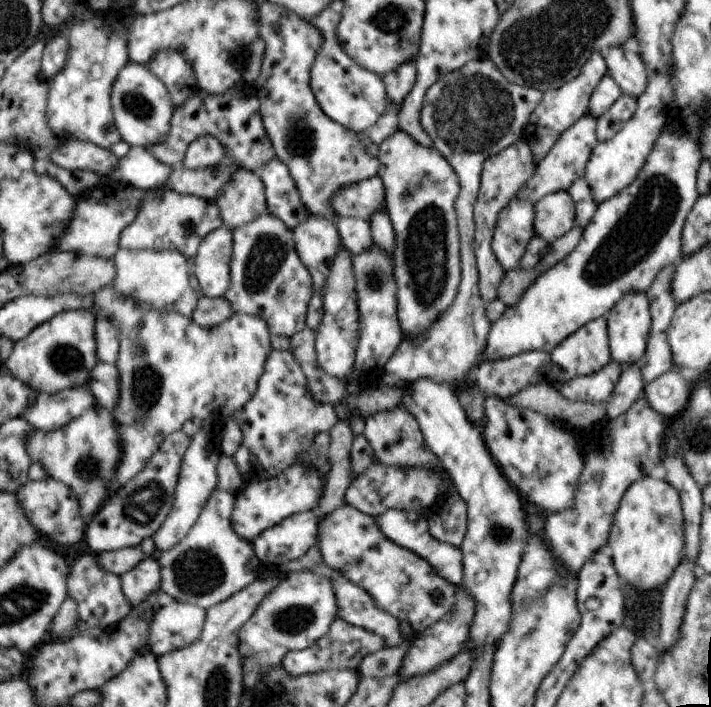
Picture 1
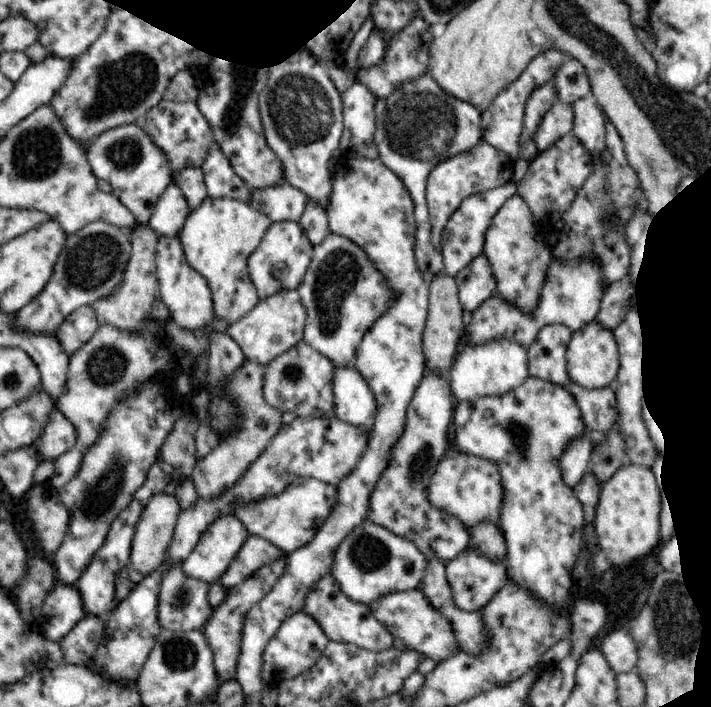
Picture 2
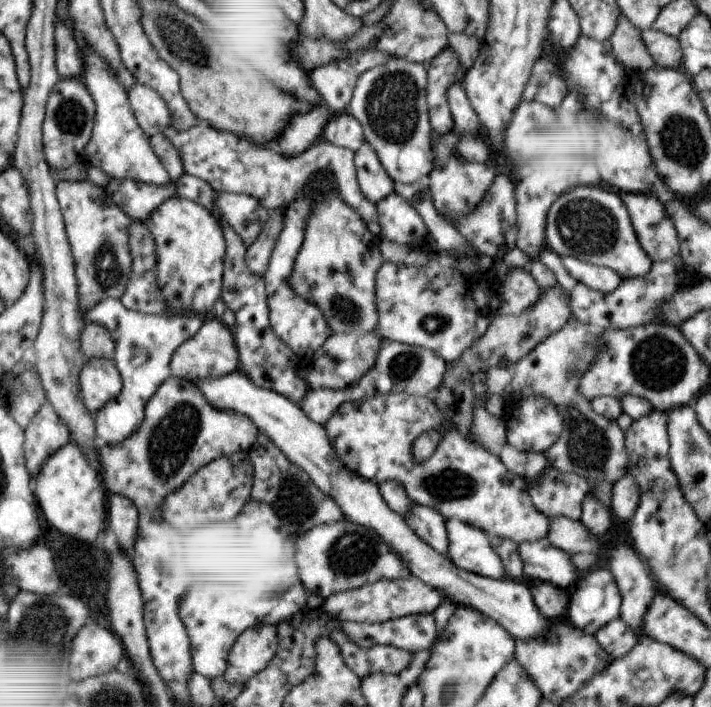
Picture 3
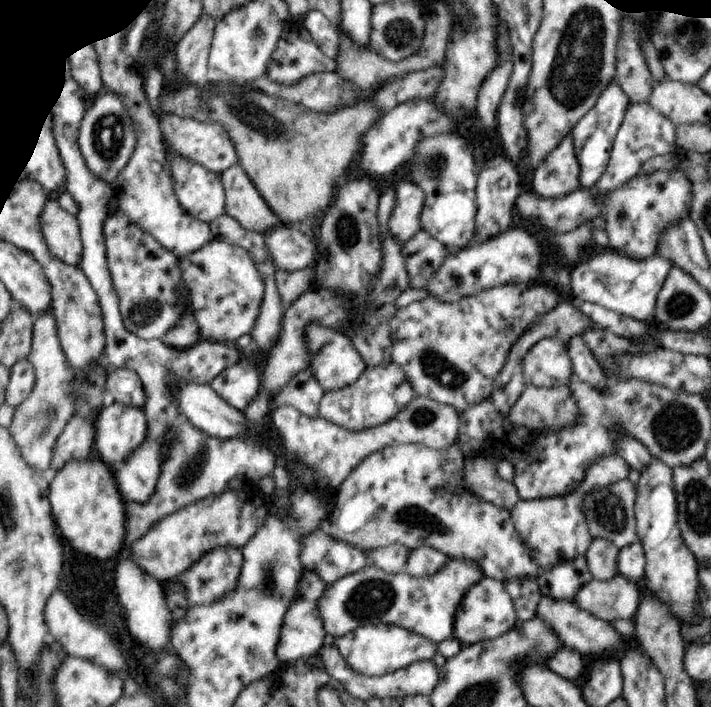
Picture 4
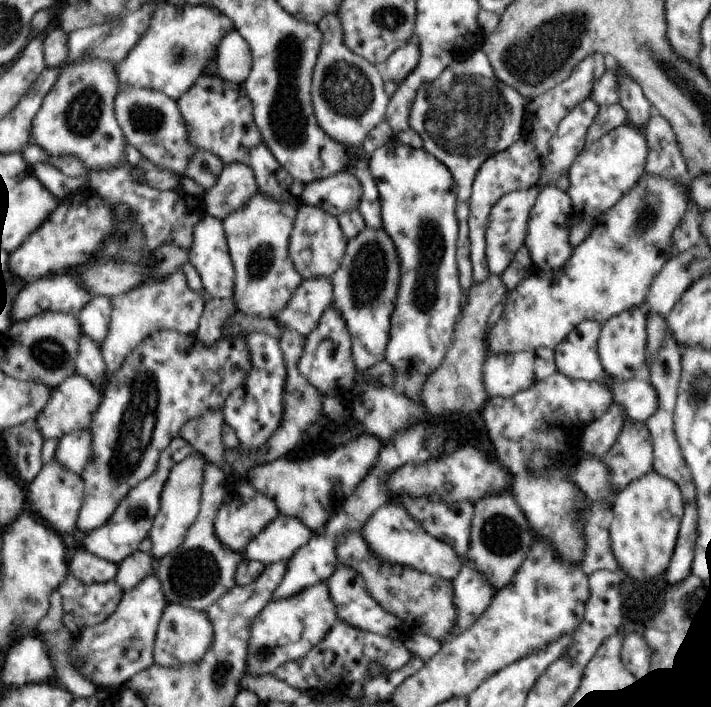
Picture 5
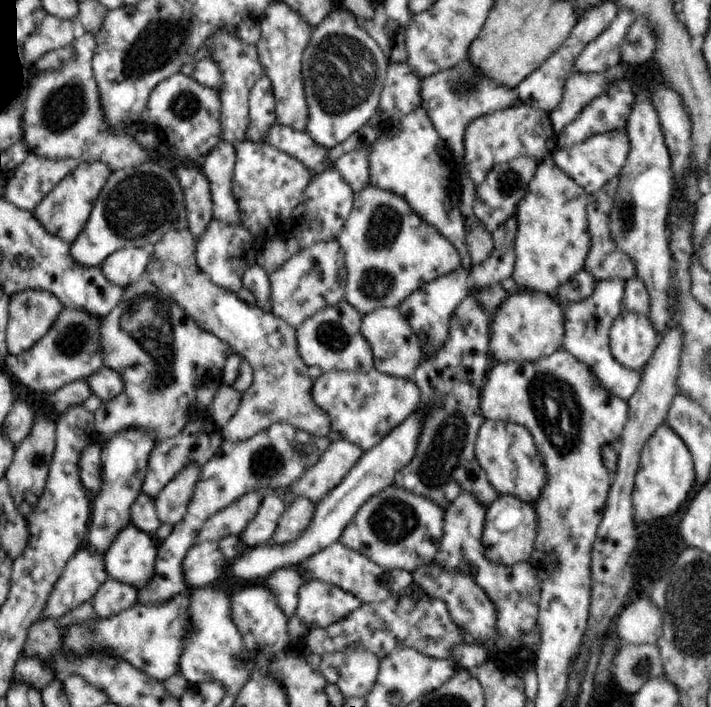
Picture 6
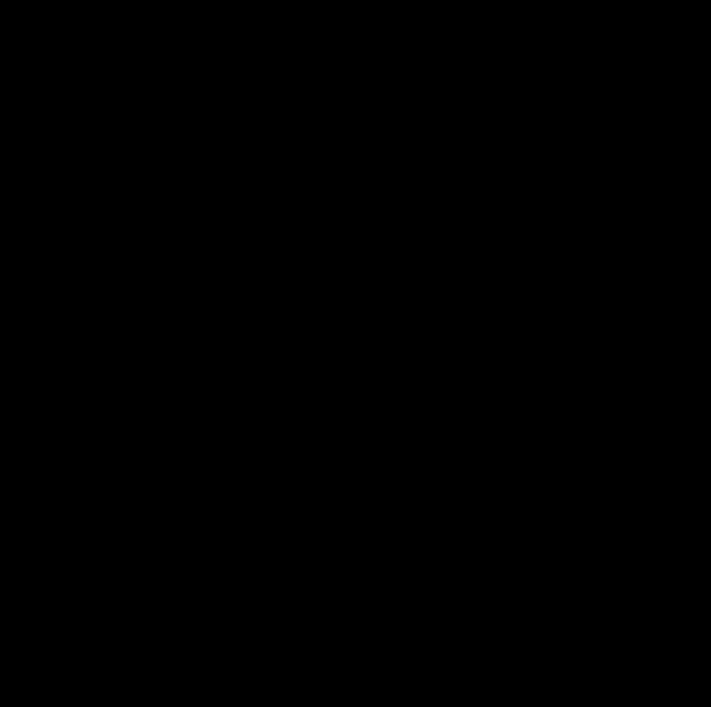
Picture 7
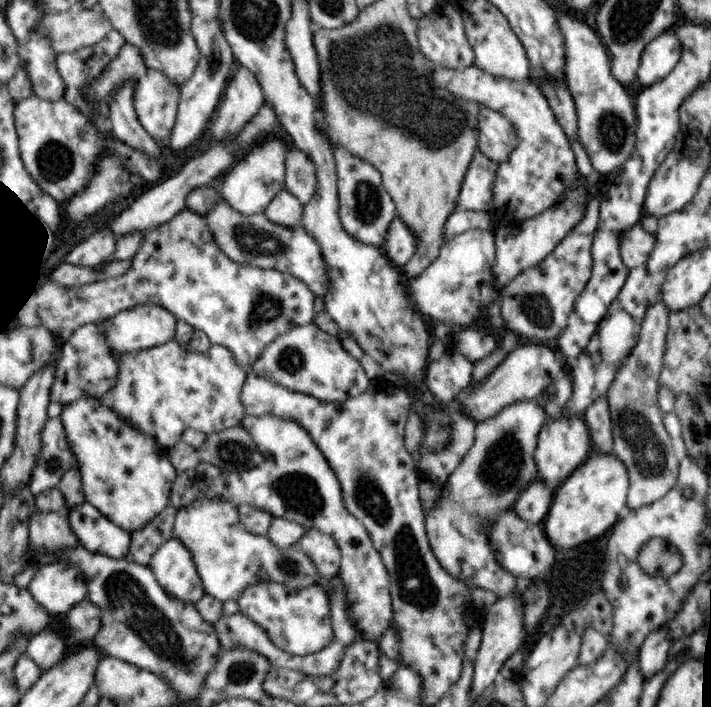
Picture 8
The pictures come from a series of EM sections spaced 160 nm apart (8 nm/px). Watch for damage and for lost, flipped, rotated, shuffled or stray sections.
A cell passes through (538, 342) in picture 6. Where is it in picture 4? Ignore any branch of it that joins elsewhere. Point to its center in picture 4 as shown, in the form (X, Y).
(238, 385)

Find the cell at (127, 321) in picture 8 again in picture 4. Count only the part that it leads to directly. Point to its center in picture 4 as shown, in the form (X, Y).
(546, 364)

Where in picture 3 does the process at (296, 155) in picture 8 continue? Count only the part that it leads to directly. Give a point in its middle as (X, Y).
(372, 181)

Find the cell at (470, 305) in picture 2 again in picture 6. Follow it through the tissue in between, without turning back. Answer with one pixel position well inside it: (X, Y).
(450, 380)

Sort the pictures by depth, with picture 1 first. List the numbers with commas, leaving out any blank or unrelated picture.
1, 5, 2, 6, 3, 4, 8

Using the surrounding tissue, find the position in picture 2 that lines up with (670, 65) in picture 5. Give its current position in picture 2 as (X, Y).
(628, 62)

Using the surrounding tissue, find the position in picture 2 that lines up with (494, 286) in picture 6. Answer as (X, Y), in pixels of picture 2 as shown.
(451, 323)

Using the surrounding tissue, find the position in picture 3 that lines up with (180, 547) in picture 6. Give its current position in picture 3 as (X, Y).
(549, 572)

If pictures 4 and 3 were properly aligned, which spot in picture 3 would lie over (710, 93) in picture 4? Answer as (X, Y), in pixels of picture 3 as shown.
(676, 27)

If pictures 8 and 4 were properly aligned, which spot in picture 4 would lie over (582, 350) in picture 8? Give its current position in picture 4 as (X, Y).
(118, 347)

